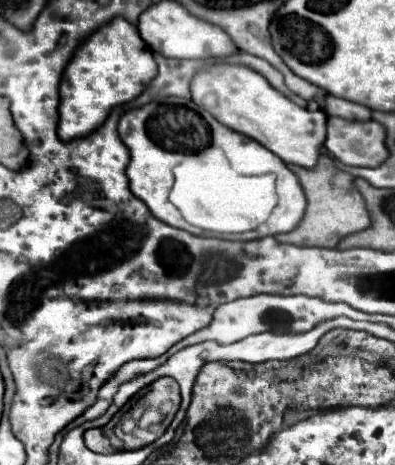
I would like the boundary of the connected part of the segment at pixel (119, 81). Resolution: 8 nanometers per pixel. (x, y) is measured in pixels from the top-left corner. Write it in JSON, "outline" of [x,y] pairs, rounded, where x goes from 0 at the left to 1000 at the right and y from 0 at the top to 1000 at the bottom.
{"outline":[[[311,39],[281,43],[190,108],[175,146],[159,155],[144,275],[149,297],[159,305],[180,305],[205,292],[225,292],[271,258],[281,232],[352,211],[392,163],[397,133],[372,95],[362,95],[347,56]]]}

